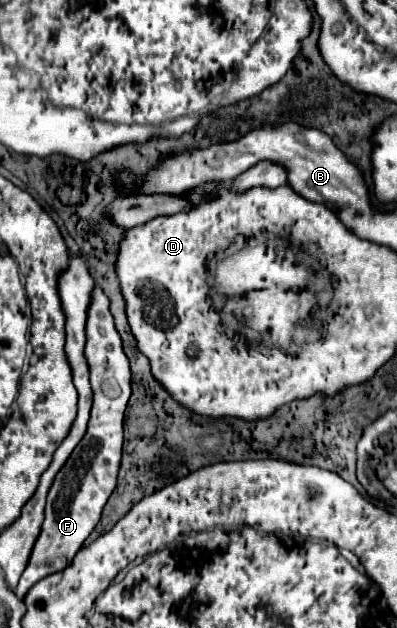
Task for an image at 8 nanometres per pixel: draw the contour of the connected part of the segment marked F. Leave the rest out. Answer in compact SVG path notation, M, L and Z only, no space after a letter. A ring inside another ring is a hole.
M100 288L94 290L94 304L90 306L90 318L86 322L86 358L94 390L94 406L88 422L88 432L74 448L50 488L42 532L34 544L30 562L16 586L18 598L24 598L24 594L38 580L58 570L64 570L72 562L84 540L98 524L102 508L112 490L116 488L116 476L122 456L122 422L130 398L130 364L122 350L120 334L114 326L110 300Z

